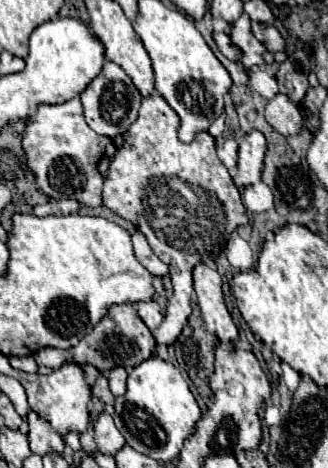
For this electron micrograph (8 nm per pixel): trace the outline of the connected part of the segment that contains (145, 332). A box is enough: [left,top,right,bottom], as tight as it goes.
[34,305,156,373]

